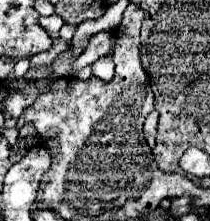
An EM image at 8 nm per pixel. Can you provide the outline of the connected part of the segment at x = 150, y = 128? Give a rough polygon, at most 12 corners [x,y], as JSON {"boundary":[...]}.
{"boundary":[[153,110],[143,126],[145,140],[153,148],[157,118],[159,114]]}

